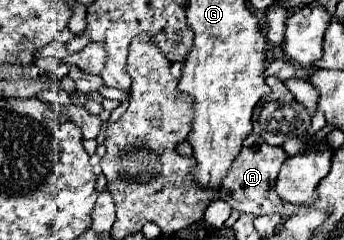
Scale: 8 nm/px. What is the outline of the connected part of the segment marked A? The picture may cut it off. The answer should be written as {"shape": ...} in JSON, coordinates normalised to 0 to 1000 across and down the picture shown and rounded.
{"shape":[[[724,558],[706,592],[706,625],[683,658],[666,725],[642,758],[637,825],[654,833],[689,883],[724,892],[799,892],[823,875],[817,825],[799,808],[799,750],[805,725],[834,667],[834,633],[811,608],[782,608],[747,558]]]}

